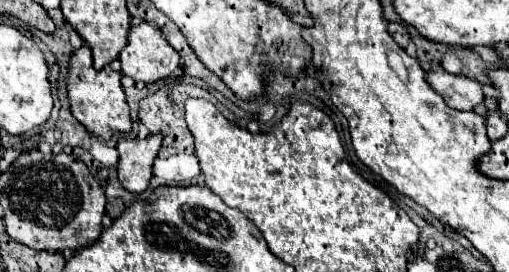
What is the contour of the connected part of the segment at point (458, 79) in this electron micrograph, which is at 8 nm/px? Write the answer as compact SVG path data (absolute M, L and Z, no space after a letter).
M433 64L431 72L425 74L427 84L443 96L445 104L455 110L473 110L473 106L483 102L481 84L475 80L469 80L465 76L447 74L441 66Z

